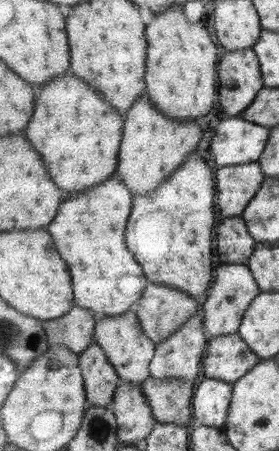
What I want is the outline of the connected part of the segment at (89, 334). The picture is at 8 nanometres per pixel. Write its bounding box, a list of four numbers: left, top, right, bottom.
[42,303,98,354]

